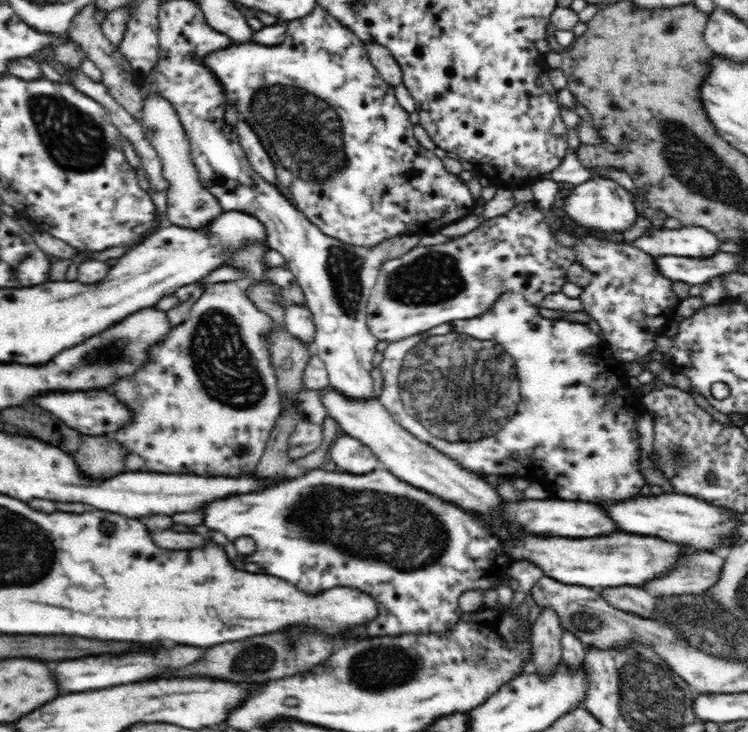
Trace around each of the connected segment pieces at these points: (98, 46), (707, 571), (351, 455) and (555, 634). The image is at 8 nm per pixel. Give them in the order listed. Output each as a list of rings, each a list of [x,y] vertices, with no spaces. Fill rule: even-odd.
[[[93,3],[83,6],[72,19],[68,36],[72,42],[80,45],[82,50],[87,54],[87,58],[102,71],[102,81],[108,93],[139,122],[142,116],[142,106],[144,106],[144,96],[141,94],[139,86],[135,84],[135,77],[130,72],[126,72],[122,65],[122,53],[114,47],[110,40],[104,36],[101,26],[96,23],[96,6]]]
[[[694,552],[694,554],[682,554],[676,568],[670,574],[664,574],[656,580],[646,582],[641,586],[645,590],[654,590],[650,592],[653,596],[670,597],[673,595],[700,595],[710,590],[718,578],[724,560],[718,558],[712,552]]]
[[[340,433],[328,448],[328,460],[350,474],[366,474],[376,470],[376,456],[361,440]]]
[[[544,608],[531,628],[531,663],[540,674],[550,674],[561,662],[560,619],[553,610]]]

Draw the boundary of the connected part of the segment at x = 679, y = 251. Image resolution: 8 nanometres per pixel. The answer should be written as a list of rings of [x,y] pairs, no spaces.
[[[686,226],[674,230],[656,229],[650,236],[642,235],[631,242],[636,248],[647,252],[650,256],[662,255],[685,256],[694,258],[708,258],[720,251],[720,241],[715,234],[707,228],[697,226]]]

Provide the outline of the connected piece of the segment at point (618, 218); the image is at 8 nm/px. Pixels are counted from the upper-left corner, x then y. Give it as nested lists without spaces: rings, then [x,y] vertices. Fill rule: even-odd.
[[[605,176],[591,177],[590,180],[586,180],[572,190],[564,192],[560,197],[559,205],[574,225],[578,224],[578,226],[589,228],[589,230],[599,230],[606,233],[624,232],[640,216],[635,208],[632,194]]]

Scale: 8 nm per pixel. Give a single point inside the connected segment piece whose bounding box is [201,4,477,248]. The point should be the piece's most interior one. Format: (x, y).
(340, 142)

